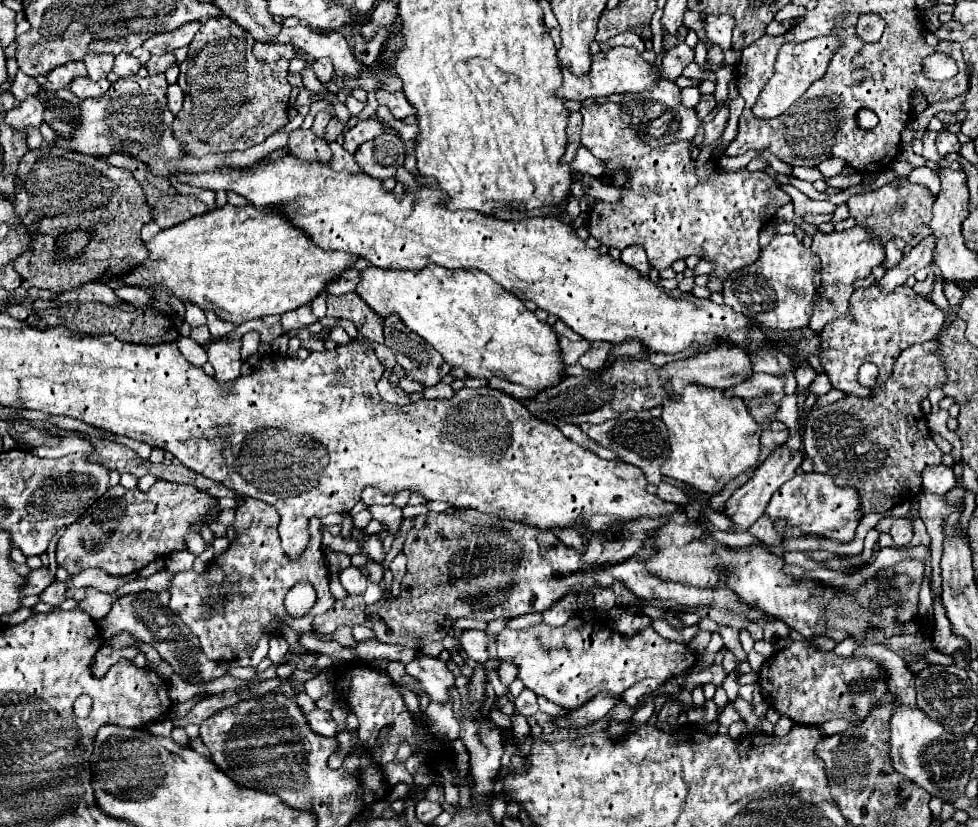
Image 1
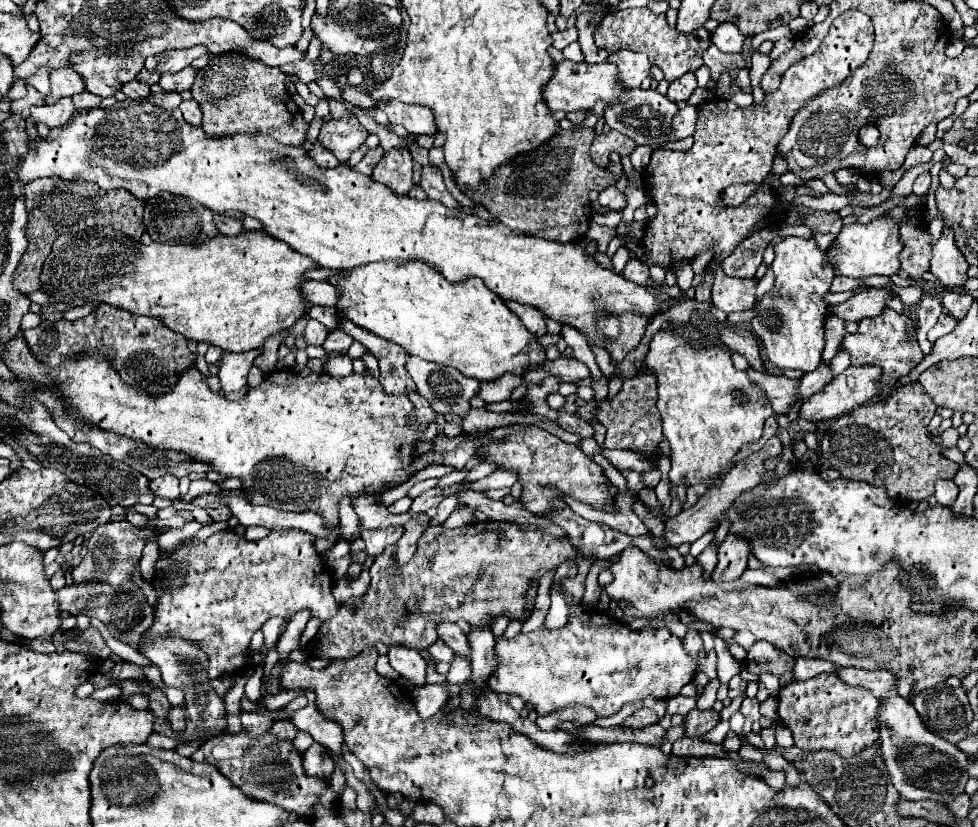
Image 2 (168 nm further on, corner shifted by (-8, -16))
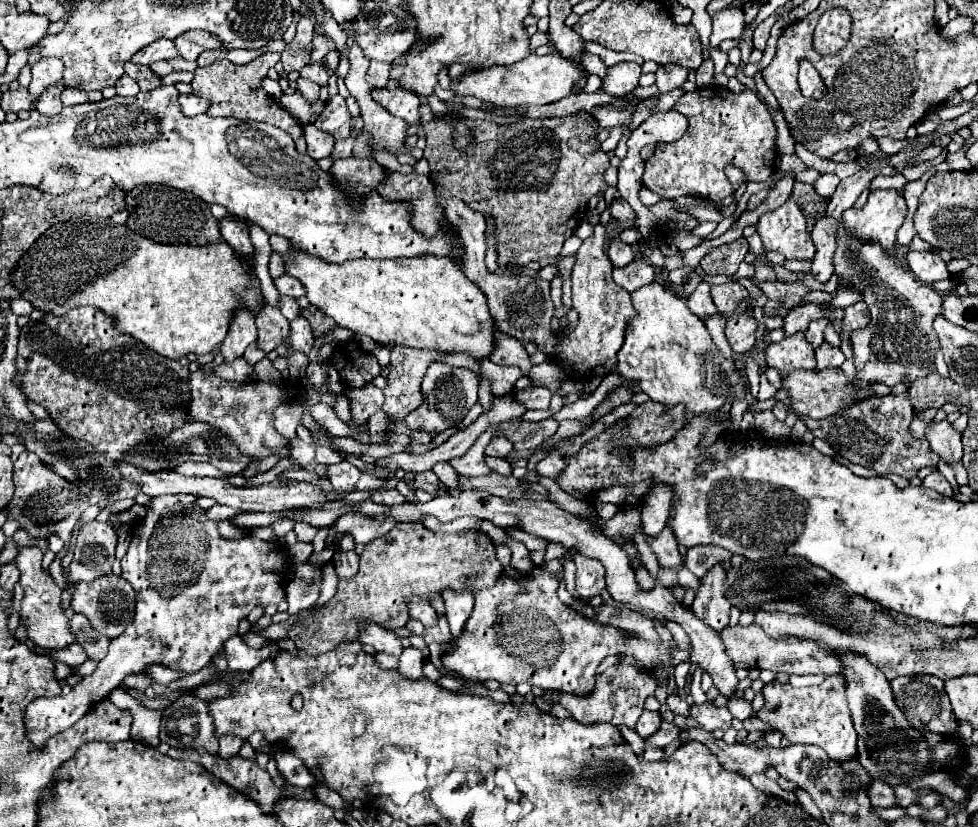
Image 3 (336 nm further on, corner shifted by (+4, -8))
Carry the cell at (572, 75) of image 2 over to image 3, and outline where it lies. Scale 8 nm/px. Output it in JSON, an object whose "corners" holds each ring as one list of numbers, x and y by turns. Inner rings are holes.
{"corners":[[549,52,547,56,531,54,511,66,491,66,481,68,479,72,465,72,457,80,451,80,451,92,457,96,475,96,483,102,507,108,521,104,551,104,571,94,573,86,581,78,583,72,575,62,563,60,563,56,559,56,557,52]]}

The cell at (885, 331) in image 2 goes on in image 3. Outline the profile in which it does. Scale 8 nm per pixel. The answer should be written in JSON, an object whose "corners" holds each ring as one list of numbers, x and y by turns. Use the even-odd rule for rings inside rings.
{"corners":[[859,300,857,304,845,308,845,320,843,320,843,330,841,330,841,338,849,340,849,332,865,328,867,320,871,320,867,316,867,306,863,304,863,300]]}

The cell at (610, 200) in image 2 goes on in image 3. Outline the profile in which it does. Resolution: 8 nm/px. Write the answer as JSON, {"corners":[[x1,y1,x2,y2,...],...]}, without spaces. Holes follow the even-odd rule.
{"corners":[[615,200,611,202,611,216,617,222,633,222,635,220,635,212,631,210,631,206,625,200]]}

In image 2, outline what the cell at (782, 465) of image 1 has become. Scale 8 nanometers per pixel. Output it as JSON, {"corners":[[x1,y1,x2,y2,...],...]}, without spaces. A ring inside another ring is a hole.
{"corners":[[729,532,719,546,719,562,713,570,715,580,735,580,747,568,751,542,745,536]]}

